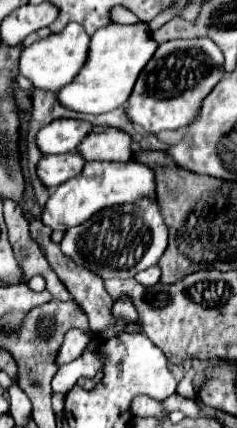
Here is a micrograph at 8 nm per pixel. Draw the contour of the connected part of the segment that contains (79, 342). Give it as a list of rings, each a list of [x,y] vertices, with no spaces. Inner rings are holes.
[[[69,331],[67,339],[63,341],[63,347],[59,351],[59,365],[69,363],[75,357],[79,357],[83,353],[83,349],[87,347],[87,343],[91,343],[93,339],[97,339],[97,335],[91,335],[91,339],[87,339],[87,335],[83,335],[83,331]]]

